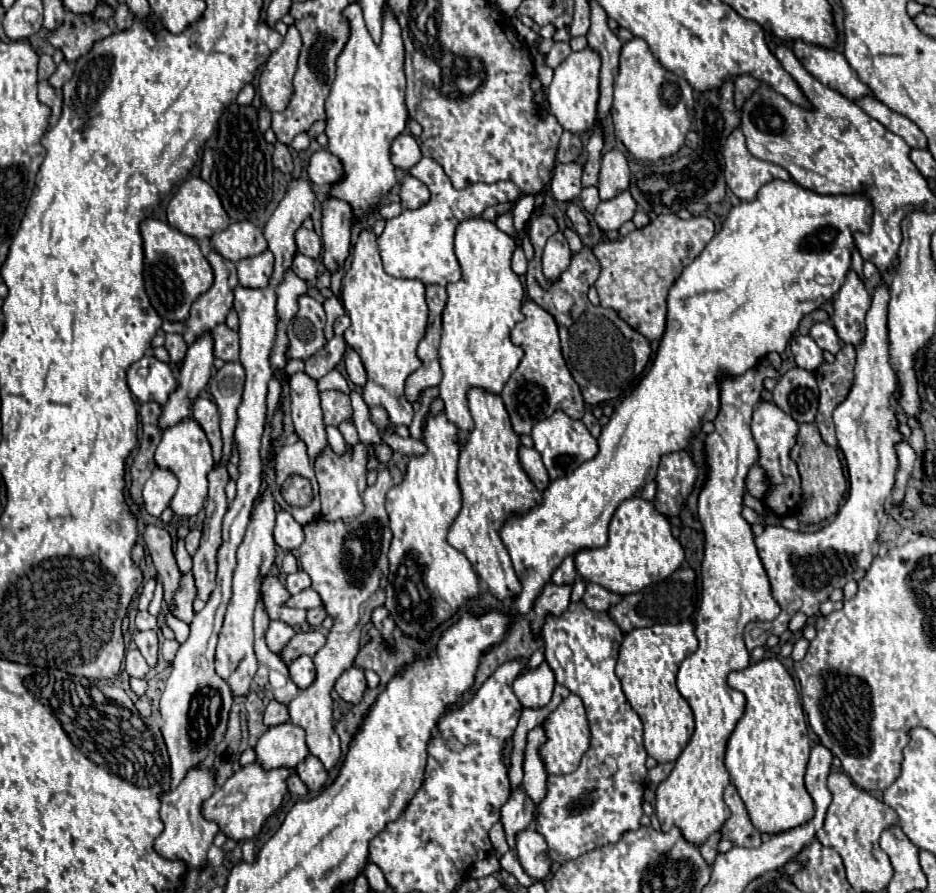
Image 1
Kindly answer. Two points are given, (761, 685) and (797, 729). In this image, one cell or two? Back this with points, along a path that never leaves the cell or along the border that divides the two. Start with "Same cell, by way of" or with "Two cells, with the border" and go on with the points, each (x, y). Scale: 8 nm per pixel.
Same cell, by way of (776, 710), (784, 721), (782, 732)

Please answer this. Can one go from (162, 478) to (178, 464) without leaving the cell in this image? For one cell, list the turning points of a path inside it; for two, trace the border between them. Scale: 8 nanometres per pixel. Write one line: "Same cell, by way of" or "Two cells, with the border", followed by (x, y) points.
Two cells, with the border (156, 466), (160, 466), (161, 468), (168, 468), (178, 478), (179, 487), (177, 488), (177, 492), (175, 492), (173, 499), (171, 500), (170, 506)

